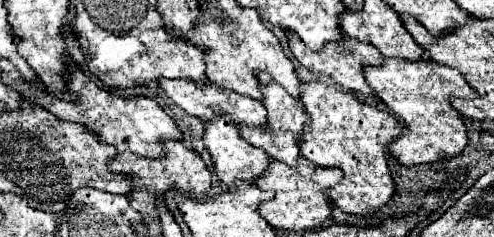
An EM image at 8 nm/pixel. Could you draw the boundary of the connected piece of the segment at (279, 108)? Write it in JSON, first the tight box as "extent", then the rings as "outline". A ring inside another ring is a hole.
{"extent":[239,73,307,167],"outline":[[[259,73],[259,79],[261,79],[261,85],[263,85],[269,129],[239,125],[239,133],[253,147],[261,147],[271,159],[277,159],[277,161],[283,161],[283,163],[287,163],[291,167],[297,167],[297,159],[299,159],[299,153],[301,153],[301,149],[299,149],[299,137],[303,133],[303,127],[305,127],[305,121],[307,121],[307,113],[301,107],[301,101],[293,99],[281,85],[271,83],[271,79],[269,79],[267,73]]]}

